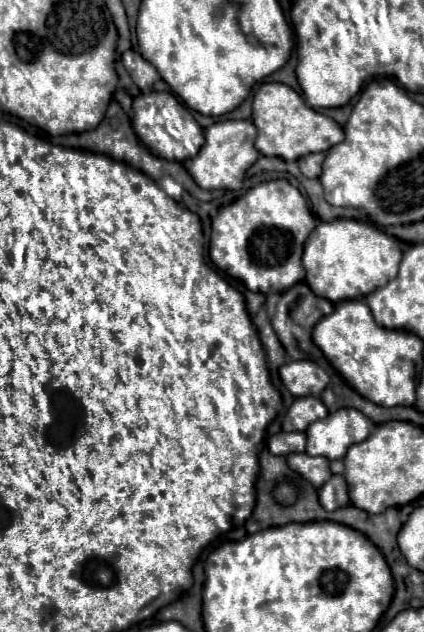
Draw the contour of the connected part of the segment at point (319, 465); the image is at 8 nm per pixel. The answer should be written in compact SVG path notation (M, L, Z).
M291 453L287 457L287 463L295 475L309 481L315 489L319 489L333 475L329 471L329 461L325 457L311 457L307 453Z

